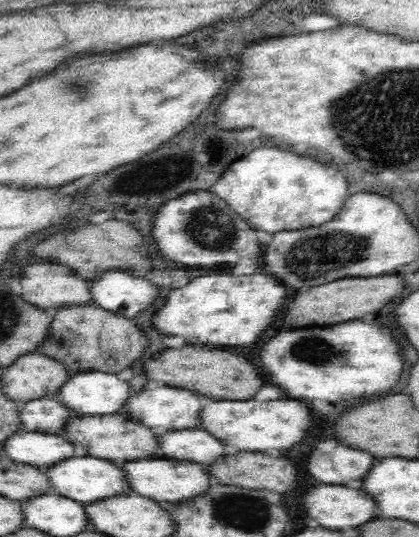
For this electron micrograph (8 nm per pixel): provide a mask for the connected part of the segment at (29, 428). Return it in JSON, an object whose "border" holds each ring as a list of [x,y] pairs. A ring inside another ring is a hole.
{"border":[[[47,396],[40,399],[28,400],[19,405],[20,429],[25,432],[43,432],[45,434],[55,434],[61,430],[66,420],[79,415],[66,408],[56,398]]]}

